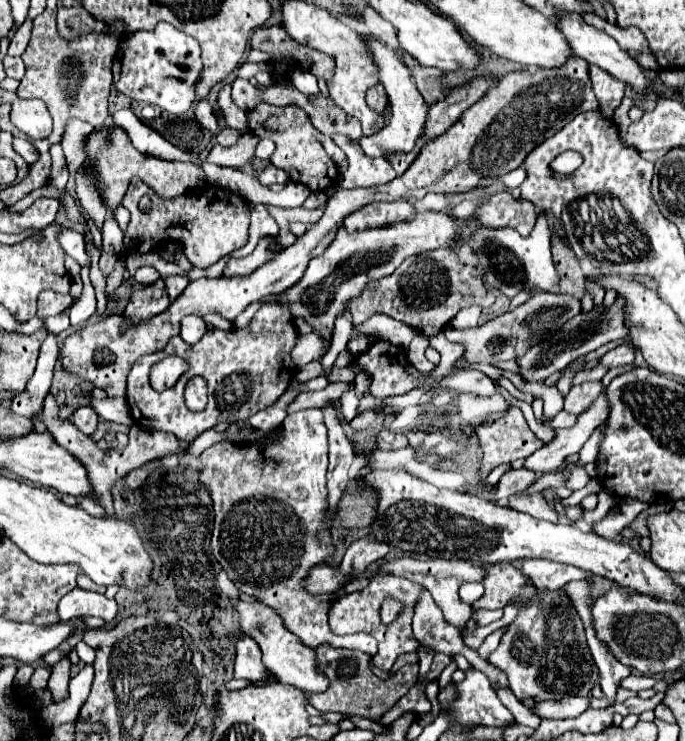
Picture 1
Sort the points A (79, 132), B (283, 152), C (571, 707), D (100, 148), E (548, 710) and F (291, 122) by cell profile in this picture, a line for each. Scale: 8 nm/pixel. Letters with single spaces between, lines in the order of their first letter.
A
B F
C E
D

